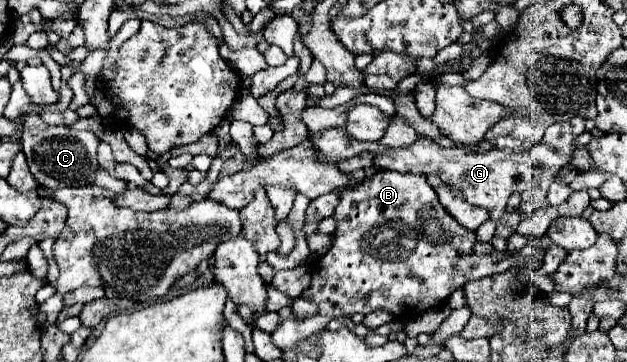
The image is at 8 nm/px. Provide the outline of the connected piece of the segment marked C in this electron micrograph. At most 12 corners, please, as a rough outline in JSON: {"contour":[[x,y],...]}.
{"contour":[[26,116],[20,138],[40,186],[88,186],[98,136]]}

